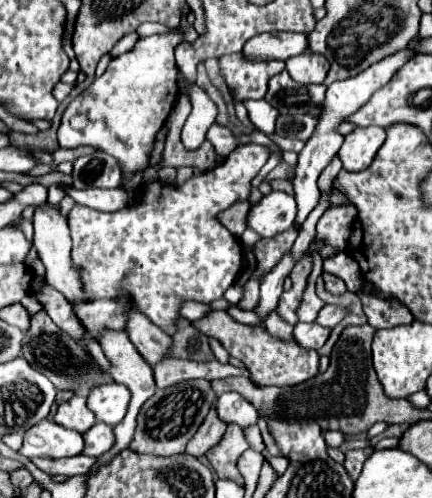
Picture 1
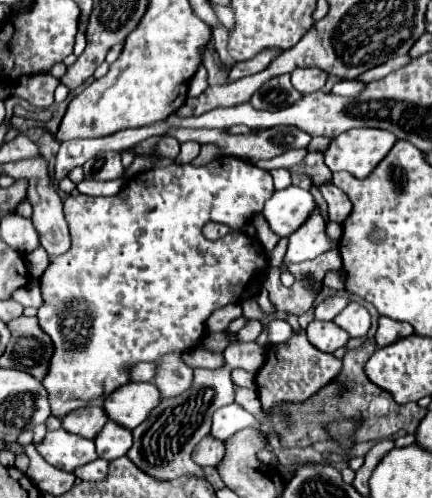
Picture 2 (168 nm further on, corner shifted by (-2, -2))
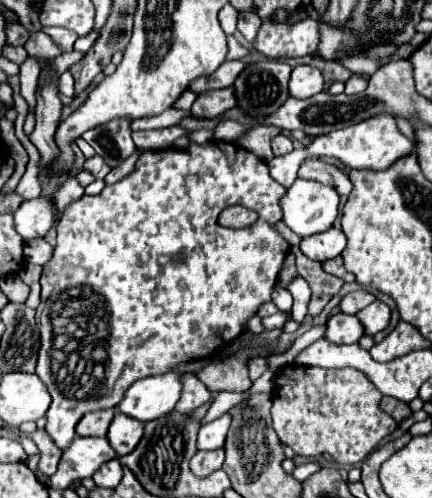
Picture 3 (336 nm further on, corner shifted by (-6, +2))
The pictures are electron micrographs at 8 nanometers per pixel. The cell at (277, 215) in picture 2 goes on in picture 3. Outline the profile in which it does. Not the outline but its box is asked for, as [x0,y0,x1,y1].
[281,179,341,237]

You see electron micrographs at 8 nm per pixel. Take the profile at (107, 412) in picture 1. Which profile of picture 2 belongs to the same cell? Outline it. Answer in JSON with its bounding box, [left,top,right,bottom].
[103,383,161,429]

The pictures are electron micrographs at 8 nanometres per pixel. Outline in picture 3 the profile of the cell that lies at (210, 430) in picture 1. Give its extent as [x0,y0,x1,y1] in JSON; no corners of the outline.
[191,449,225,477]

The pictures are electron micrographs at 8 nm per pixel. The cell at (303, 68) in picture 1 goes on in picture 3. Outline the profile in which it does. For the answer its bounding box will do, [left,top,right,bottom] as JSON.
[289,65,323,99]

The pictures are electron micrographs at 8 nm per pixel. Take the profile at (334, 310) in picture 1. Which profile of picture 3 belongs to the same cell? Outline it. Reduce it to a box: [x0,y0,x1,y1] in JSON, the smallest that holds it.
[357,301,391,335]

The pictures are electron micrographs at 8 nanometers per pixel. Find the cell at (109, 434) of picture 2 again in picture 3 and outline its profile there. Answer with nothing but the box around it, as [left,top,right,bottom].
[107,411,145,457]

